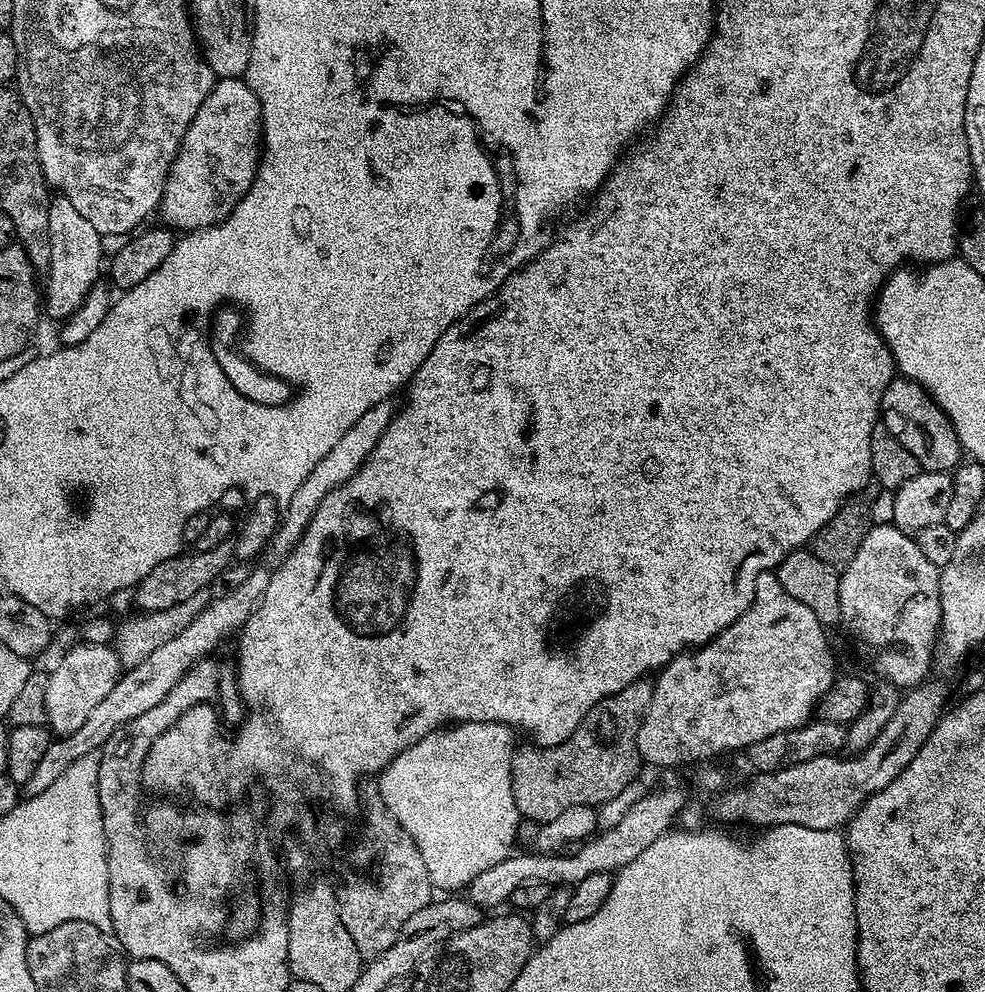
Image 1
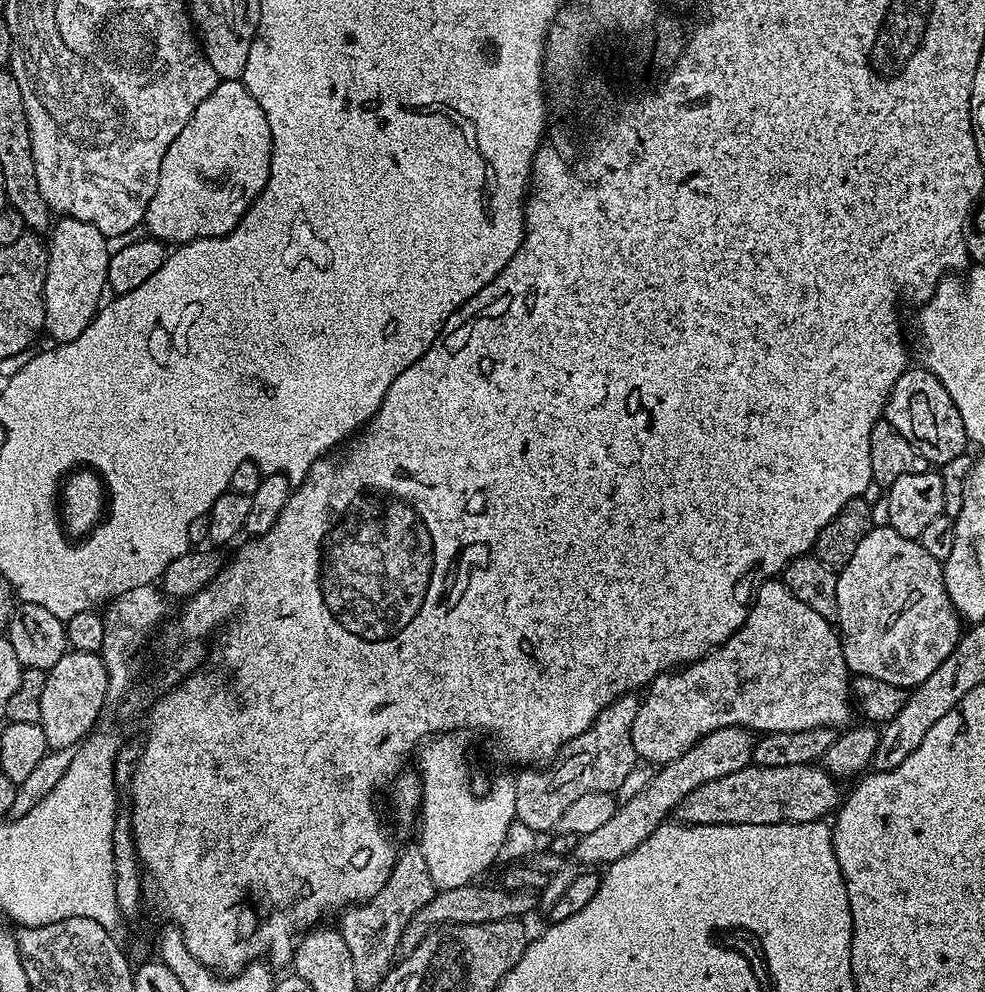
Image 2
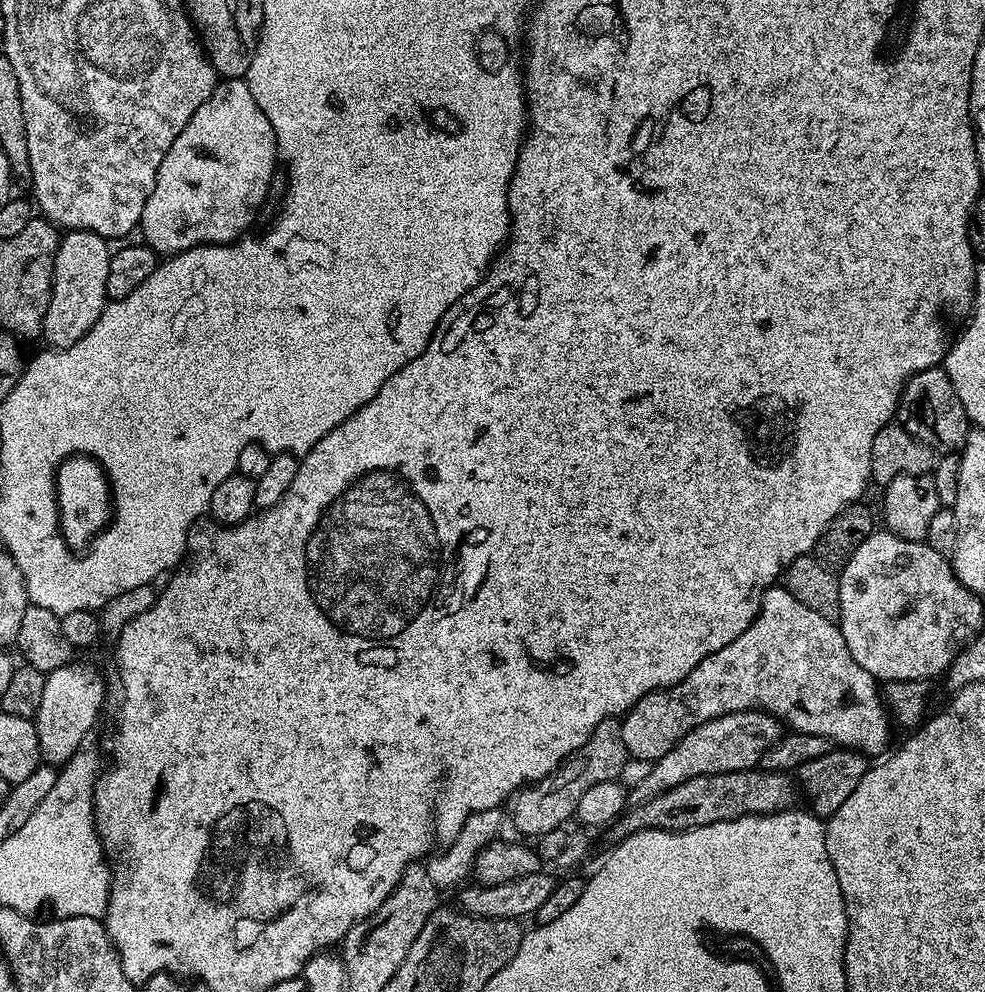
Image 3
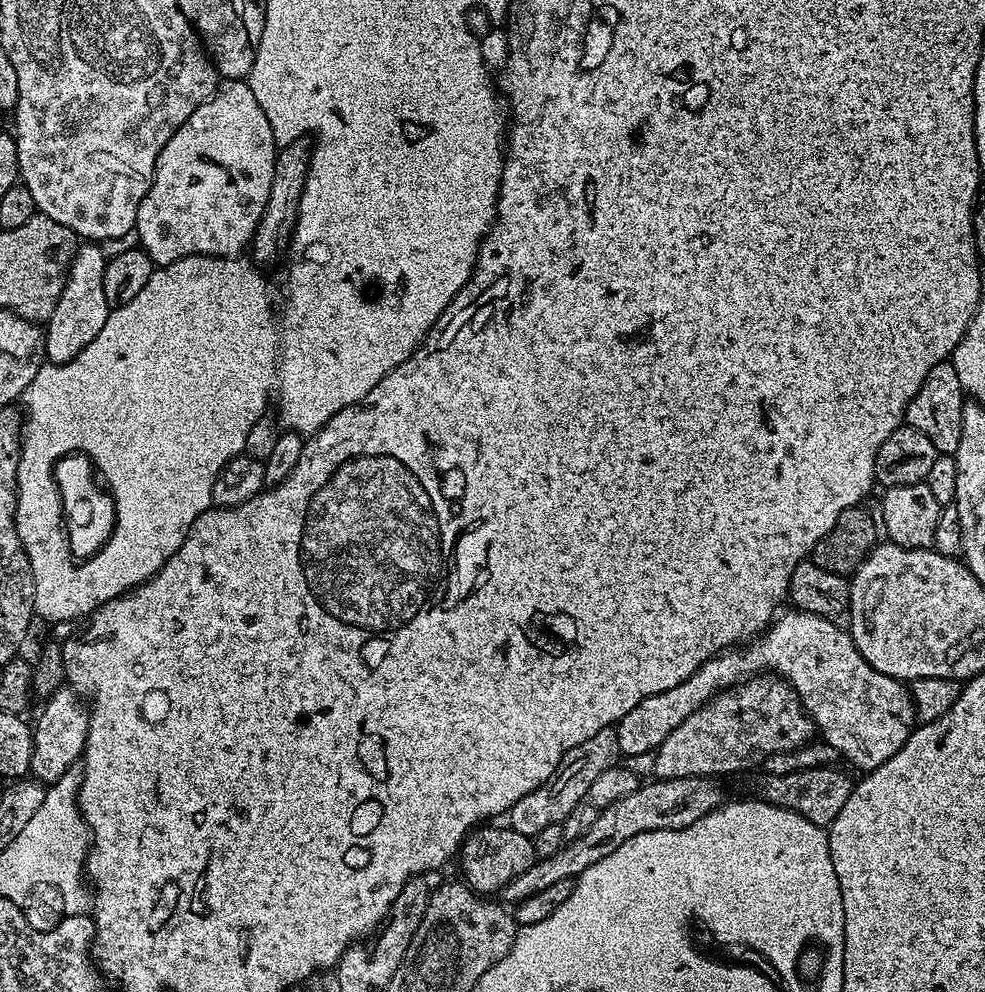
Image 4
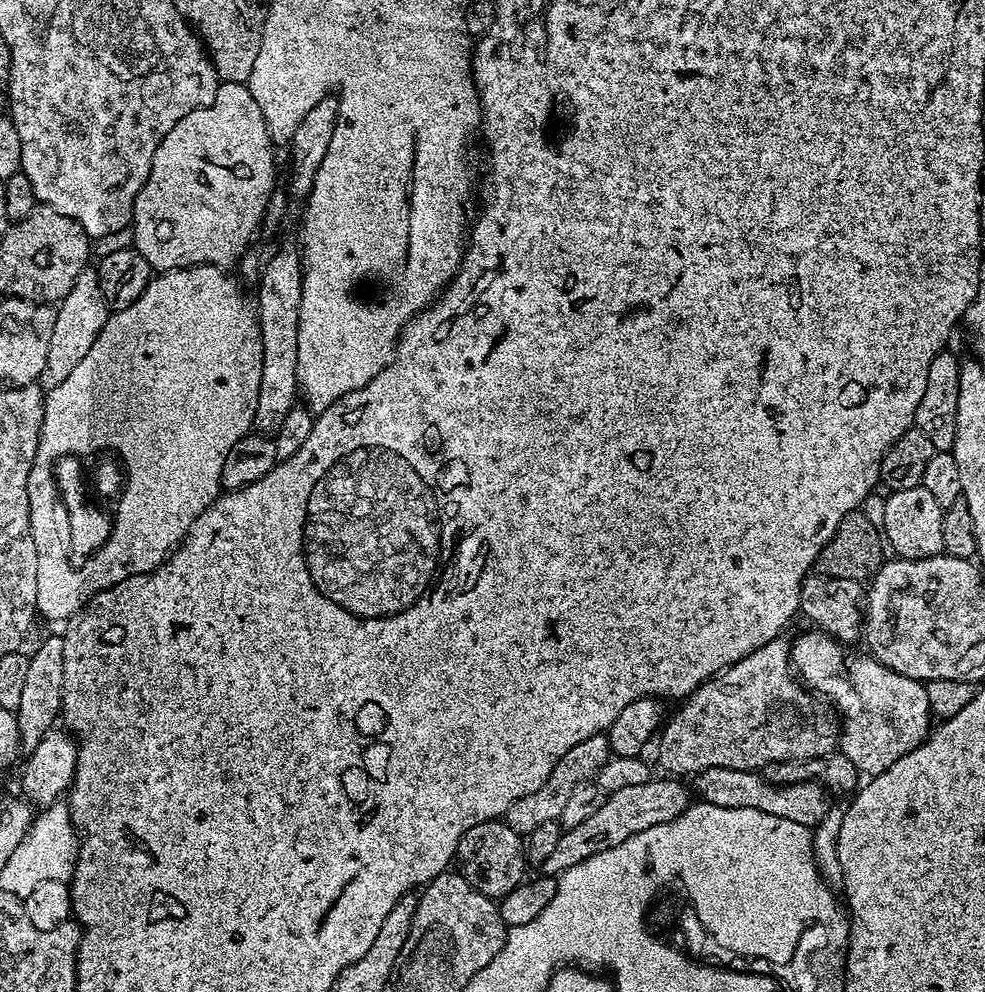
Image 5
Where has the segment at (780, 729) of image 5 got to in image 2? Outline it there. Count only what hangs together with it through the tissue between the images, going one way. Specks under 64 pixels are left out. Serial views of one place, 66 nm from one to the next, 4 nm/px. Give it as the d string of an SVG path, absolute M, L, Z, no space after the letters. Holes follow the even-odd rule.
M723 728L714 730L714 734L706 734L706 738L690 746L686 754L674 758L674 762L657 767L653 771L656 773L649 780L647 777L638 794L617 807L610 822L606 822L599 830L579 837L571 859L580 866L607 866L618 862L618 858L642 846L642 842L646 842L646 838L650 838L650 834L654 834L654 830L673 815L676 804L682 802L690 790L696 790L702 786L702 782L726 778L726 774L734 774L734 770L742 770L751 764L753 743L753 733L746 728Z

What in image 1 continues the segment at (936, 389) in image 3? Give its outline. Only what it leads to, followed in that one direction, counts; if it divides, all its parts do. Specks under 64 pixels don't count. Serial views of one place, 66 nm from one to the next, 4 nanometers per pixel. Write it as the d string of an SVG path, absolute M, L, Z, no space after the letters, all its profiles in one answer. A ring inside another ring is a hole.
M893 378L890 386L886 386L880 403L879 419L891 436L898 438L898 442L902 442L902 446L906 446L906 450L918 458L923 471L951 473L961 463L962 449L951 420L928 391L913 380Z

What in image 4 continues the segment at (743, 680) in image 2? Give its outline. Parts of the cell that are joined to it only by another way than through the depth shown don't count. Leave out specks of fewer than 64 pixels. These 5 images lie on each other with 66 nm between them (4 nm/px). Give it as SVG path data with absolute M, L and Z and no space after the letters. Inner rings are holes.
M799 610L787 611L781 611L770 627L751 642L710 658L686 682L674 686L674 690L642 698L634 710L614 725L621 753L641 758L647 757L647 752L655 753L666 742L670 730L706 701L749 676L774 670L796 691L801 709L812 717L815 731L824 735L823 743L834 746L845 761L848 759L854 767L861 768L861 773L870 773L882 766L886 758L894 758L914 727L911 691L901 681L874 670L855 648L849 629L839 628L835 619Z

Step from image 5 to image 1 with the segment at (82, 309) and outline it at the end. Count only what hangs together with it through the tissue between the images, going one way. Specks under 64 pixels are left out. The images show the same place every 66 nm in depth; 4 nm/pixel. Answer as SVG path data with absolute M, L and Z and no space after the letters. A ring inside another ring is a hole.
M59 194L50 199L50 262L46 269L46 316L55 322L63 322L82 306L86 294L95 284L101 283L102 269L106 264L104 244L101 234L90 226L87 218L70 202L70 198ZM101 267L101 268L100 268ZM101 272L101 276L100 276Z

